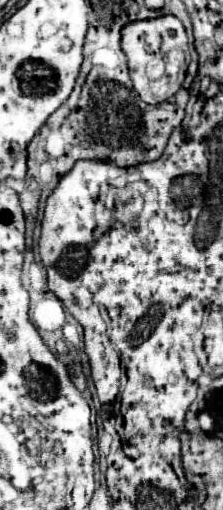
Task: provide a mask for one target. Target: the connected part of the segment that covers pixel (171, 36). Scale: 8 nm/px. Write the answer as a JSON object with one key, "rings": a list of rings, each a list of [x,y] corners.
{"rings":[[[162,16],[156,20],[136,20],[128,24],[121,30],[121,48],[127,57],[134,88],[146,104],[160,104],[180,90],[190,63],[190,51],[186,30],[176,16]]]}

